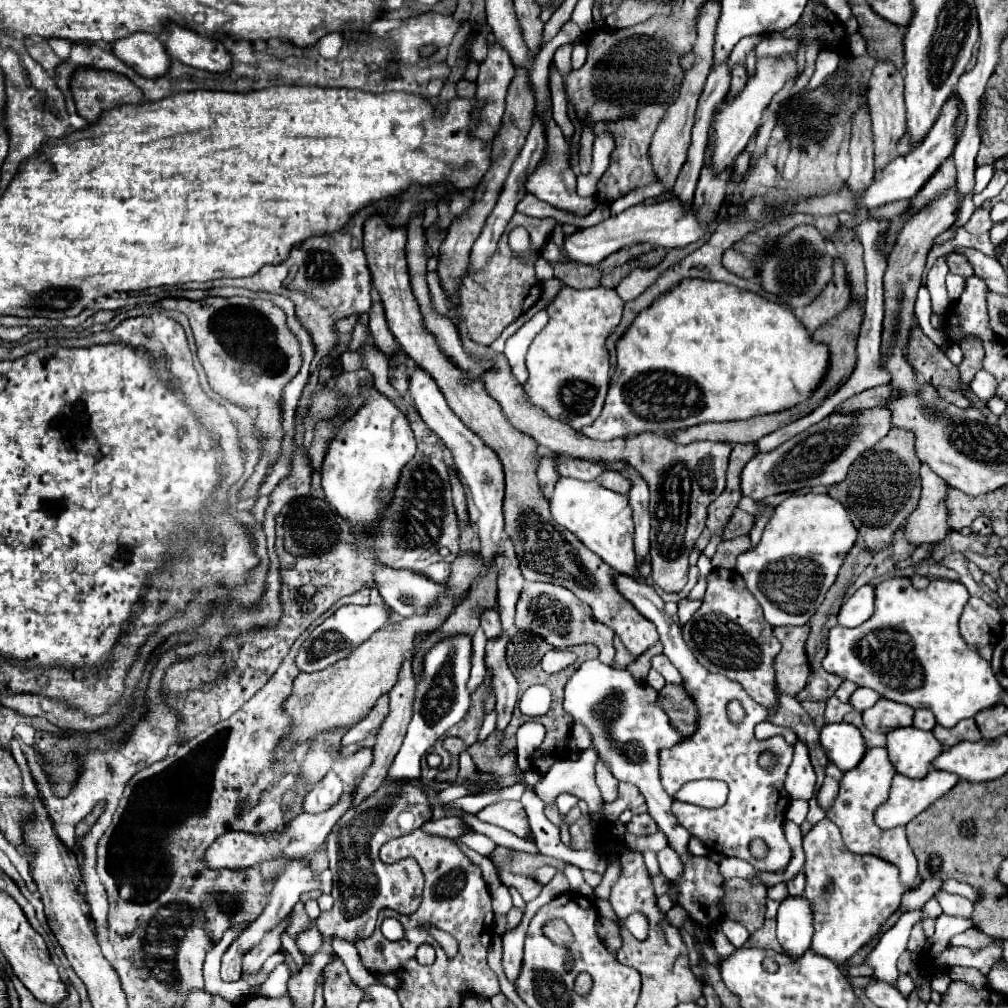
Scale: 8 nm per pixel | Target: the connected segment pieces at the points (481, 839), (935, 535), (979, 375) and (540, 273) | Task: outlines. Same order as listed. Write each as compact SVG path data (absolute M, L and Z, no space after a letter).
M466 832L464 836L456 838L456 844L464 844L464 846L468 846L468 848L480 852L482 856L486 856L486 854L496 846L488 836L478 834L478 832Z
M926 464L920 466L920 480L922 480L922 494L918 508L910 514L904 526L904 536L914 546L934 544L944 540L948 532L946 522L946 482L938 478Z
M986 370L976 372L974 380L972 380L972 392L980 398L980 400L988 400L994 396L994 388L998 388L994 376L990 376Z
M536 254L536 258L534 258L534 266L536 266L536 276L538 276L538 280L540 282L544 282L544 280L550 280L554 274L552 274L552 266L550 266L550 262L546 262L540 254Z

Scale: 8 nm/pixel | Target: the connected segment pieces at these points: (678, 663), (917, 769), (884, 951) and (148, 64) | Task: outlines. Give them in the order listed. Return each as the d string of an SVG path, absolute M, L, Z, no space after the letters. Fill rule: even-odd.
M614 572L614 584L618 592L634 604L634 608L652 620L658 628L660 642L664 644L664 654L670 658L670 662L680 670L684 678L684 688L686 692L694 698L694 704L698 708L698 728L690 738L684 738L682 744L676 744L674 748L662 750L660 752L660 778L664 790L674 798L676 792L690 780L700 780L700 778L712 778L712 780L722 780L728 784L730 794L728 802L720 808L702 808L686 802L678 802L674 798L672 802L672 812L678 818L678 822L690 832L690 836L696 836L704 842L704 846L710 852L734 856L740 860L750 862L758 872L780 872L788 866L790 860L790 846L784 838L784 818L786 818L786 808L790 802L790 794L784 788L784 778L786 770L792 760L792 746L786 744L782 736L774 736L768 740L758 740L754 736L754 726L758 722L764 722L770 714L768 708L760 706L754 702L744 688L722 676L722 674L712 674L702 664L698 664L696 656L690 652L686 642L682 640L682 630L680 626L672 620L672 616L664 614L662 598L656 594L652 586L648 586L642 580L634 580L634 576L620 576ZM730 698L738 698L746 710L746 718L742 724L732 724L726 718L726 704ZM764 750L772 750L778 758L776 766L770 770L764 770L758 766L758 756ZM752 838L762 838L770 852L764 860L754 860L748 844Z
M902 726L888 732L886 750L892 766L898 774L908 778L924 778L930 770L930 762L944 750L932 732Z
M906 912L898 918L896 926L892 930L886 930L880 938L880 942L876 944L876 948L868 954L868 958L864 960L874 972L878 972L878 978L886 980L886 982L896 982L898 976L898 956L906 950L906 942L910 936L912 926L920 920L920 912Z
M134 32L112 46L112 54L134 68L140 76L164 76L170 68L170 56L156 34Z

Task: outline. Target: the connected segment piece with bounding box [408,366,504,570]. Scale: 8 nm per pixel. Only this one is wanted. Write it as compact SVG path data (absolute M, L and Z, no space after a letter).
M414 366L412 376L408 380L408 386L410 386L408 390L412 394L412 400L414 400L418 414L442 438L444 446L448 446L448 450L452 452L454 464L456 464L464 484L470 490L470 498L474 500L474 506L480 512L478 522L476 522L478 536L480 536L480 556L484 560L484 568L490 570L492 566L498 566L498 552L500 552L502 538L504 538L504 516L502 516L504 472L502 472L502 464L496 458L496 454L472 430L468 430L462 424L462 420L450 410L438 384L434 384L434 378L428 372L422 372L422 368Z

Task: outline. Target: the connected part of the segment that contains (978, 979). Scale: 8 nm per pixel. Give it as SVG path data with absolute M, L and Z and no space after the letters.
M962 966L951 968L949 976L951 980L964 980L964 982L968 982L974 988L982 988L986 984L986 978L976 968L962 968Z

